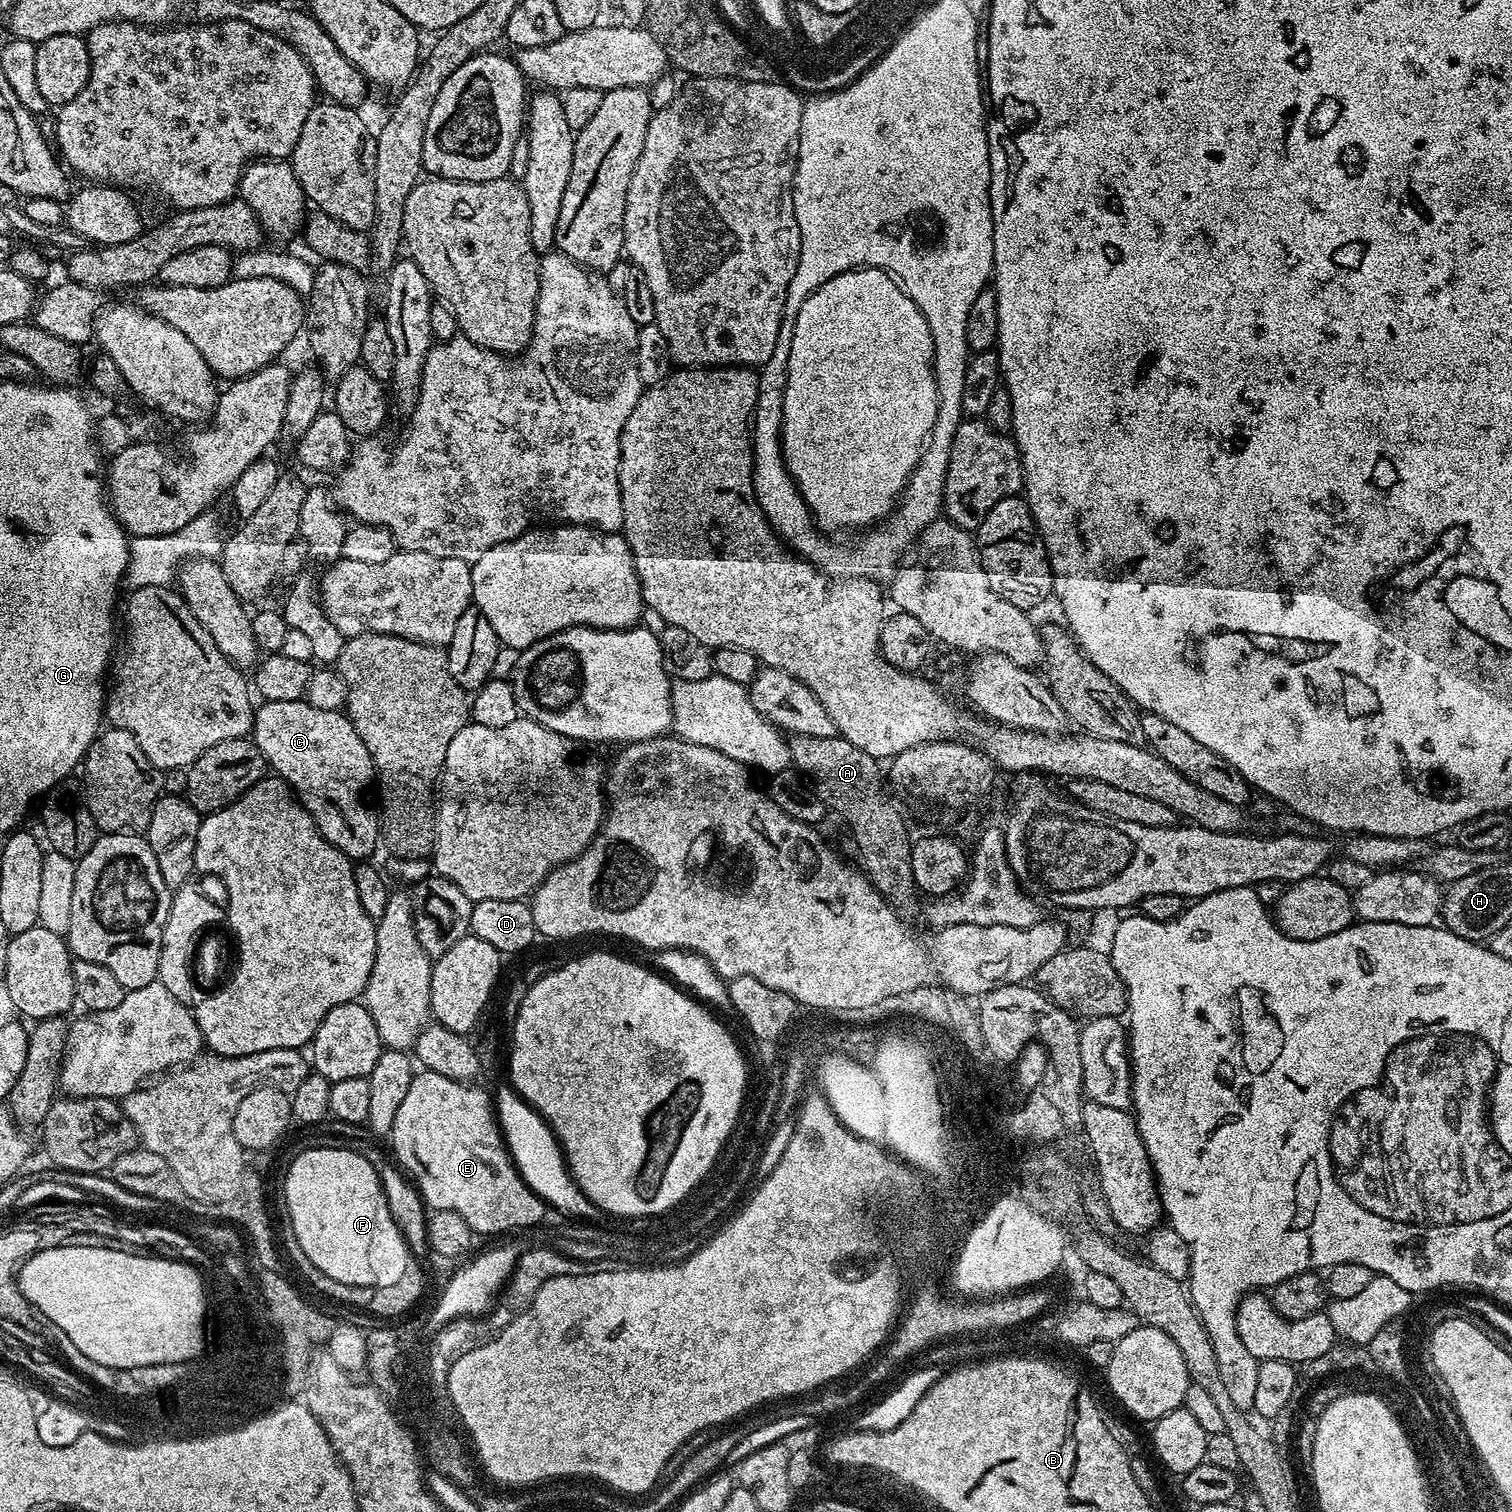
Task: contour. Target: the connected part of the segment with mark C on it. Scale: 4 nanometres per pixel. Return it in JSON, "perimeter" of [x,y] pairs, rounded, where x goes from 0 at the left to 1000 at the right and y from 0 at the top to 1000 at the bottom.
{"perimeter":[[[202,462],[194,464],[175,463],[173,466],[169,469],[165,487],[177,503],[177,507],[183,510],[181,511],[193,522],[206,538],[209,548],[226,565],[233,570],[243,569],[249,558],[252,558],[253,542],[249,535],[241,530],[241,523],[247,516],[247,506],[245,496],[242,496],[242,491],[237,488],[233,477],[227,470],[210,470],[210,467],[205,467]]]}

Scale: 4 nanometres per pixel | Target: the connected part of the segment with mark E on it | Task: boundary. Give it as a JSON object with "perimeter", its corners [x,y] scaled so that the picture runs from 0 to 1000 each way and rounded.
{"perimeter":[[[282,708],[276,708],[273,711],[271,721],[269,723],[266,731],[263,731],[263,737],[261,739],[261,745],[258,749],[264,772],[274,781],[284,800],[303,802],[312,812],[313,815],[317,817],[318,815],[320,817],[325,817],[327,815],[336,815],[338,812],[349,812],[351,810],[358,809],[360,806],[360,795],[352,788],[342,775],[334,759],[329,736],[323,724],[322,725],[319,720],[312,719],[315,718]]]}

